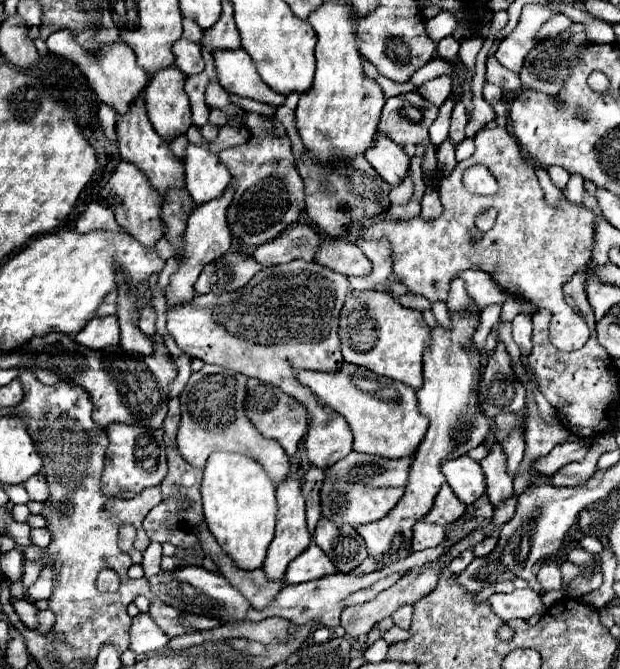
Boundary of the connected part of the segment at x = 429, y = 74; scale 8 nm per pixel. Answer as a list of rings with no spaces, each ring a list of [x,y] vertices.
[[[434,58],[430,60],[426,66],[422,66],[420,70],[416,70],[416,74],[412,76],[412,80],[408,80],[410,84],[414,86],[420,86],[424,80],[430,80],[434,76],[440,76],[440,74],[450,74],[452,72],[452,64],[440,60],[440,58]]]

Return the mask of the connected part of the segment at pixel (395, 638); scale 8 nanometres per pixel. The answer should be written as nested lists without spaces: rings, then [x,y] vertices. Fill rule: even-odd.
[[[392,626],[390,630],[386,630],[386,632],[382,634],[382,638],[388,640],[388,644],[394,644],[394,642],[400,642],[400,640],[408,640],[408,638],[410,638],[410,630]]]

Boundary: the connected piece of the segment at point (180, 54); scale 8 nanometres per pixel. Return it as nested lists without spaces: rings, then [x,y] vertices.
[[[180,38],[172,46],[174,52],[174,64],[178,70],[182,70],[186,76],[200,74],[204,70],[204,60],[200,54],[200,48],[196,42],[188,42],[186,38]]]

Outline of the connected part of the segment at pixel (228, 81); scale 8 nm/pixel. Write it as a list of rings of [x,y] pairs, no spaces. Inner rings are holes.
[[[242,48],[216,50],[212,52],[212,56],[214,56],[218,82],[226,92],[274,106],[280,106],[284,102],[282,94],[274,92],[268,84],[264,84],[252,58]]]

